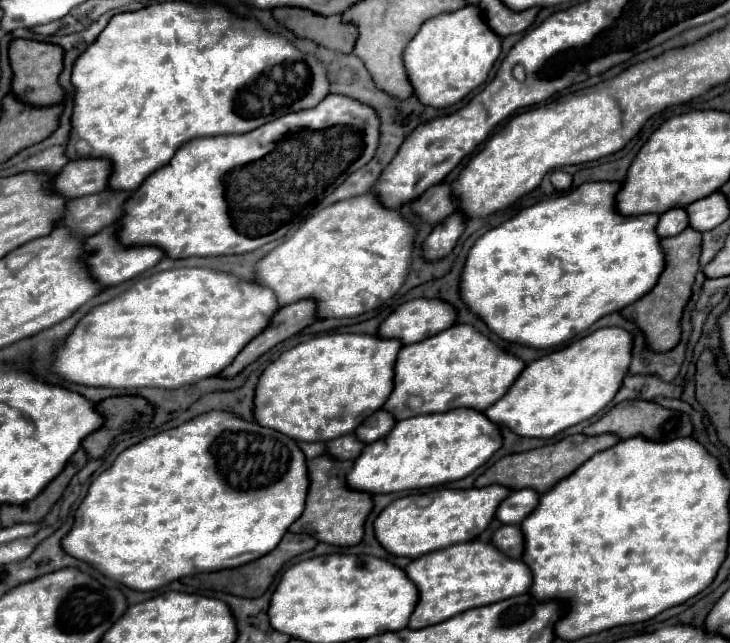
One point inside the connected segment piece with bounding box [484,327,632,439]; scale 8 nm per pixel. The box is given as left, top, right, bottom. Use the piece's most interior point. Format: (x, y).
(567, 386)

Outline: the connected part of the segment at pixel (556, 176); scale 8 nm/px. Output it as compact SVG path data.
M554 171L554 173L550 175L550 181L552 181L552 185L554 185L558 191L566 191L566 189L570 189L570 185L572 185L572 177L570 177L568 173L564 173L564 171Z

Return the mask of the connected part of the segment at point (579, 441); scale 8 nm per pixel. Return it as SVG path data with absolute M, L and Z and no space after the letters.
M570 435L564 437L558 443L552 445L544 445L526 453L516 453L516 455L506 455L502 459L498 459L492 467L488 467L476 481L476 487L486 487L486 485L502 485L506 489L534 489L538 493L546 493L548 489L552 489L560 479L564 479L566 475L570 475L572 471L576 471L584 461L588 461L592 455L596 455L598 451L604 451L612 445L618 443L616 435L596 435L596 437L586 437L586 435Z

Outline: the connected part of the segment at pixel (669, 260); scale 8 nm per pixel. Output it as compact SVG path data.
M690 227L672 239L662 239L660 247L666 255L666 265L664 265L664 271L662 271L658 283L642 299L638 299L636 303L632 303L620 311L622 317L626 317L628 321L632 321L640 327L640 331L646 337L646 347L650 351L664 353L664 351L670 351L680 341L680 317L682 317L682 309L684 309L686 301L690 299L696 271L700 269L700 265L698 265L700 245L702 245L702 233L698 233Z

